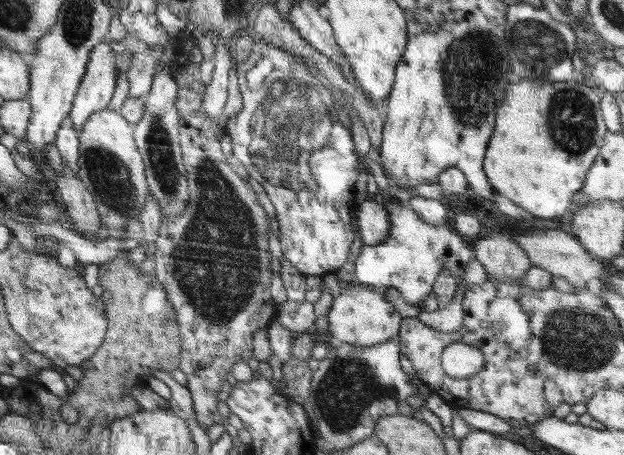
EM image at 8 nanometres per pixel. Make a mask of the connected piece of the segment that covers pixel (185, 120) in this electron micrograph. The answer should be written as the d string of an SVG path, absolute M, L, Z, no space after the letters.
M189 32L178 33L176 53L170 70L177 83L175 101L179 115L179 144L184 167L189 198L183 212L178 217L161 219L159 234L156 238L154 270L156 279L166 289L166 295L176 311L176 321L181 332L181 356L178 369L187 377L185 385L192 396L196 421L208 433L208 427L222 423L224 420L216 411L216 391L220 389L222 379L230 375L230 367L243 361L248 363L253 353L253 333L267 327L274 315L272 301L272 281L270 279L270 261L272 255L268 251L268 217L258 203L258 196L252 187L238 177L226 163L224 151L220 151L220 143L216 139L218 125L208 121L202 106L204 102L204 82L200 80L202 55L198 51L197 41Z

